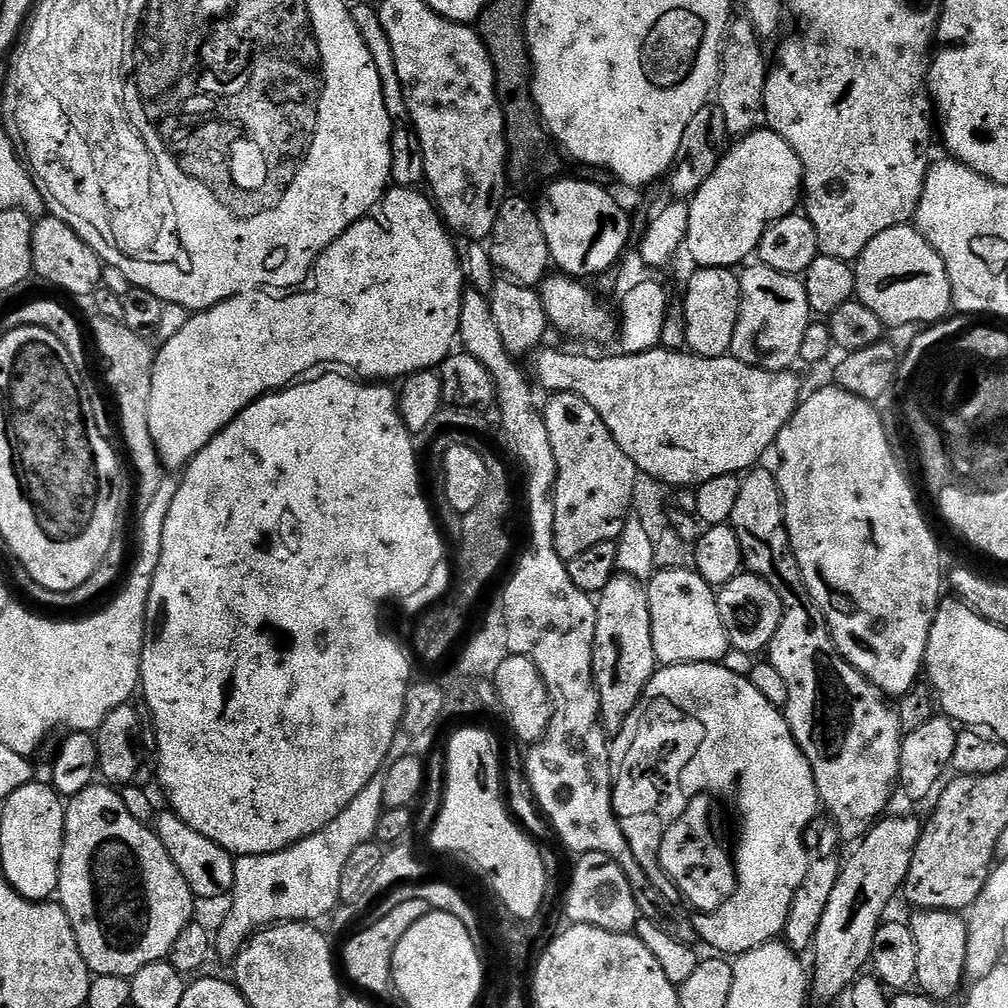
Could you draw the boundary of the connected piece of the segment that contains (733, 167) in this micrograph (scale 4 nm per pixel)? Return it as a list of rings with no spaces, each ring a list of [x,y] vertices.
[[[769,128],[756,129],[748,136],[737,139],[724,153],[723,157],[717,164],[710,178],[702,184],[700,189],[689,201],[690,226],[687,227],[687,238],[685,240],[685,251],[689,252],[694,264],[701,268],[734,268],[742,260],[747,261],[759,249],[762,237],[769,225],[775,221],[780,221],[783,217],[791,215],[798,207],[802,198],[804,184],[804,168],[801,166],[801,159],[798,154],[794,153],[793,148],[777,132]]]

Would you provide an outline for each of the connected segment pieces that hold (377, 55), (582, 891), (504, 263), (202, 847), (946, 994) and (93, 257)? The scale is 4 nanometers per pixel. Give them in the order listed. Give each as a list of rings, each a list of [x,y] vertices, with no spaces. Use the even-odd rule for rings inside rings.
[[[353,3],[351,9],[354,26],[358,26],[358,34],[362,34],[362,42],[366,42],[366,50],[370,50],[370,58],[374,58],[374,66],[378,66],[378,78],[382,82],[382,98],[386,102],[386,110],[395,125],[392,130],[391,183],[398,188],[419,189],[425,183],[426,158],[422,158],[420,139],[409,127],[408,103],[404,97],[402,82],[398,78],[398,70],[394,66],[394,50],[390,50],[390,38],[386,38],[386,30],[382,30],[380,13],[373,5],[371,8],[368,4]]]
[[[585,852],[579,857],[572,881],[568,884],[568,901],[564,912],[572,924],[585,924],[611,932],[631,933],[641,919],[636,905],[636,892],[630,886],[622,866],[601,852]]]
[[[509,195],[498,210],[494,230],[490,237],[492,265],[507,279],[517,280],[527,288],[543,285],[550,272],[552,255],[546,246],[546,234],[542,234],[542,222],[535,203],[520,196]]]
[[[165,810],[164,813],[157,815],[154,820],[154,831],[156,836],[166,846],[166,854],[174,858],[174,866],[186,878],[186,886],[190,886],[193,897],[200,900],[216,900],[219,896],[227,897],[234,886],[234,866],[235,859],[231,852],[228,852],[218,842],[210,842],[206,834],[198,834],[178,814],[171,810]]]
[[[920,910],[915,915],[916,917],[910,920],[910,927],[914,934],[914,942],[918,945],[916,984],[923,995],[930,996],[937,1002],[943,1002],[950,999],[959,990],[960,983],[966,980],[964,966],[968,922],[958,912]]]
[[[46,214],[32,224],[32,272],[40,275],[46,283],[72,296],[88,298],[101,287],[101,267],[99,254],[86,246],[86,242],[66,226],[66,222]]]

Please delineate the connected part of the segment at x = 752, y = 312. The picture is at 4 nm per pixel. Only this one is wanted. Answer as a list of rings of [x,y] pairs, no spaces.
[[[759,262],[752,263],[747,265],[749,268],[745,272],[739,273],[740,313],[738,322],[734,326],[731,355],[755,368],[771,372],[786,372],[793,367],[792,363],[800,360],[802,337],[805,336],[808,325],[813,323],[814,313],[806,298],[803,279],[787,276],[785,272],[779,272]]]

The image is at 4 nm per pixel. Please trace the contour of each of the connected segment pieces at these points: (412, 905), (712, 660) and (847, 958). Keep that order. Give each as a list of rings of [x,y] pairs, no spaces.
[[[422,898],[396,900],[393,905],[385,916],[378,917],[373,924],[366,925],[361,932],[354,933],[344,944],[343,975],[345,977],[348,975],[361,988],[357,989],[369,997],[384,996],[388,991],[390,993],[393,991],[394,950],[398,950],[398,942],[402,942],[402,938],[406,938],[406,930],[410,930],[410,926],[414,926],[422,918],[426,918],[430,911],[428,904],[422,902]]]
[[[691,567],[660,570],[647,581],[650,602],[650,626],[654,638],[654,654],[661,665],[670,664],[715,664],[723,661],[730,651],[726,626],[718,614],[717,593],[713,585],[700,577]]]
[[[890,816],[877,820],[843,861],[834,894],[826,902],[826,914],[816,931],[816,973],[810,976],[815,995],[836,996],[851,989],[852,981],[861,975],[860,967],[871,961],[874,934],[885,919],[888,903],[903,889],[922,824],[912,816]]]

